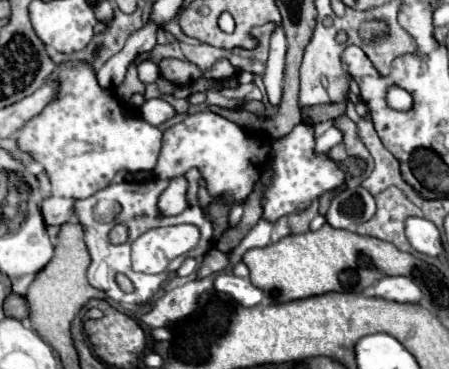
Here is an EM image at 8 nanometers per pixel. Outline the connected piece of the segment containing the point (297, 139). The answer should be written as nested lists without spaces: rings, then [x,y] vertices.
[[[307,123],[297,125],[285,139],[279,139],[275,145],[275,177],[271,179],[271,185],[265,191],[265,205],[263,205],[263,217],[269,221],[275,221],[287,213],[299,211],[307,207],[315,197],[323,195],[329,189],[335,189],[343,183],[345,173],[331,163],[327,157],[319,157],[313,153],[315,137]]]

